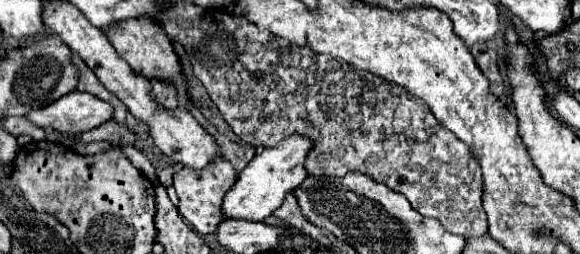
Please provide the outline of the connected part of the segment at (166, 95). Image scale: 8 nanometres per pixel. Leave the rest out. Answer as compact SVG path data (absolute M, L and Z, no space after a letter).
M151 82L153 84L153 100L159 108L165 108L165 110L171 110L171 108L177 108L179 102L177 102L177 90L171 86L171 84L165 84L165 82Z

